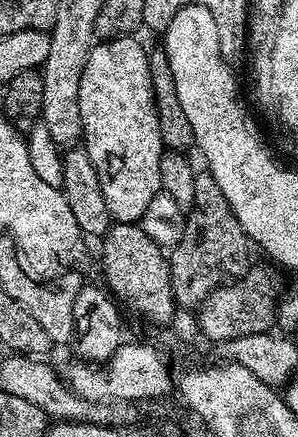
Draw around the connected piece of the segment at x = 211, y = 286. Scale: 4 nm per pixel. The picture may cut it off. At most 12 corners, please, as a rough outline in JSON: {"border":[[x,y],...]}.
{"border":[[196,171],[170,249],[180,309],[252,267],[253,245],[221,186]]}

